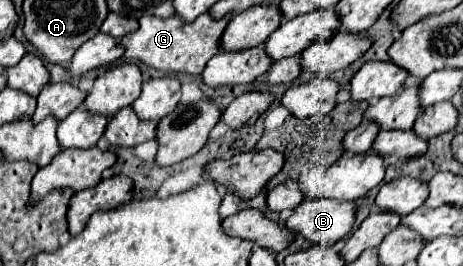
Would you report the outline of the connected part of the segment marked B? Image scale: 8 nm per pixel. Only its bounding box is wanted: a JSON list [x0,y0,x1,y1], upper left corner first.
[285,199,355,245]

